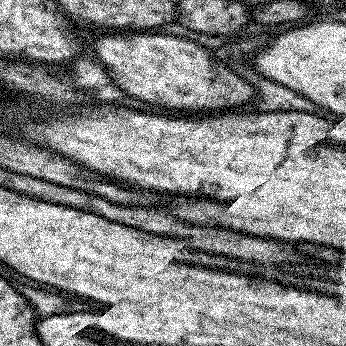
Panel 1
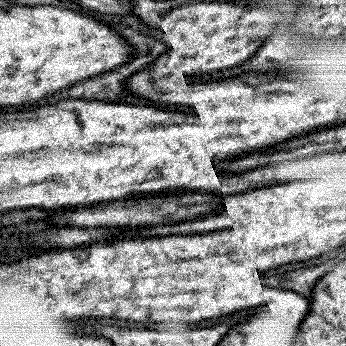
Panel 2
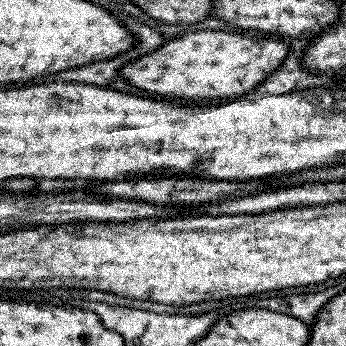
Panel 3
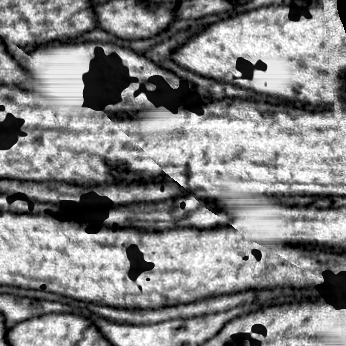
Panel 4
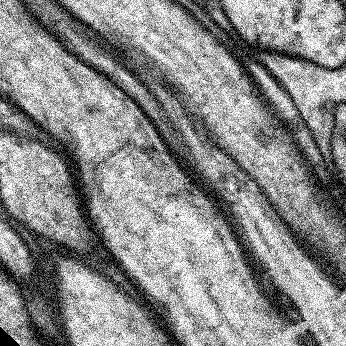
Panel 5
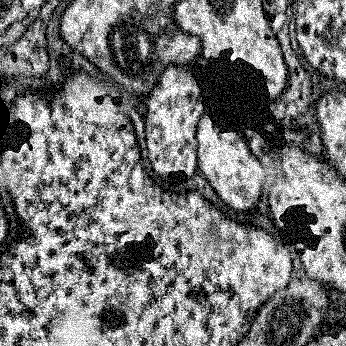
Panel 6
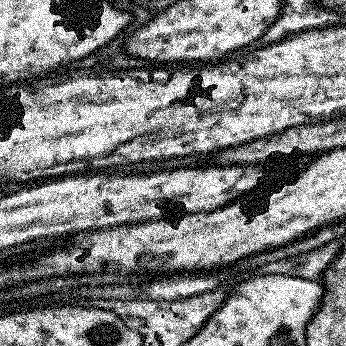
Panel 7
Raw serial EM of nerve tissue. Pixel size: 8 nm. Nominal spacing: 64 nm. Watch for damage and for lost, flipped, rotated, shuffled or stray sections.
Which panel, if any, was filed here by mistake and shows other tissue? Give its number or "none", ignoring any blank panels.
6

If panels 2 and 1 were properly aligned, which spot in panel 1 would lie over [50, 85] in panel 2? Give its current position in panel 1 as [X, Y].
[323, 98]

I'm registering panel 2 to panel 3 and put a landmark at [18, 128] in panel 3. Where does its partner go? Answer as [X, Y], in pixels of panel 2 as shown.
[35, 148]

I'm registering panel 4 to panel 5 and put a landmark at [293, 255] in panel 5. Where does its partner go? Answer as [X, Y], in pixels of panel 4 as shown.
[303, 234]

